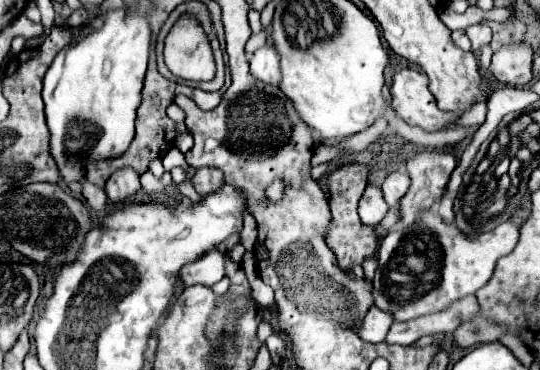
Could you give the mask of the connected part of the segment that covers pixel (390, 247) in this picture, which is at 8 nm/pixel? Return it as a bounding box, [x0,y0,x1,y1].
[373,210,519,322]

